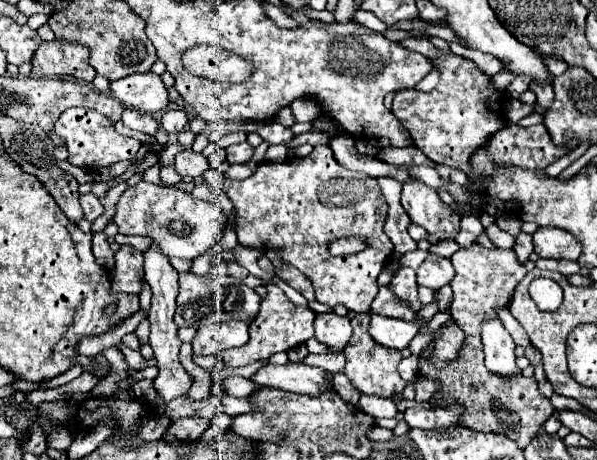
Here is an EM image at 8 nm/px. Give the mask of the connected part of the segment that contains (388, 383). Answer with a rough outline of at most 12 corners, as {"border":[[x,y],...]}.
{"border":[[353,319],[345,375],[363,395],[395,397],[401,351],[375,343]]}

